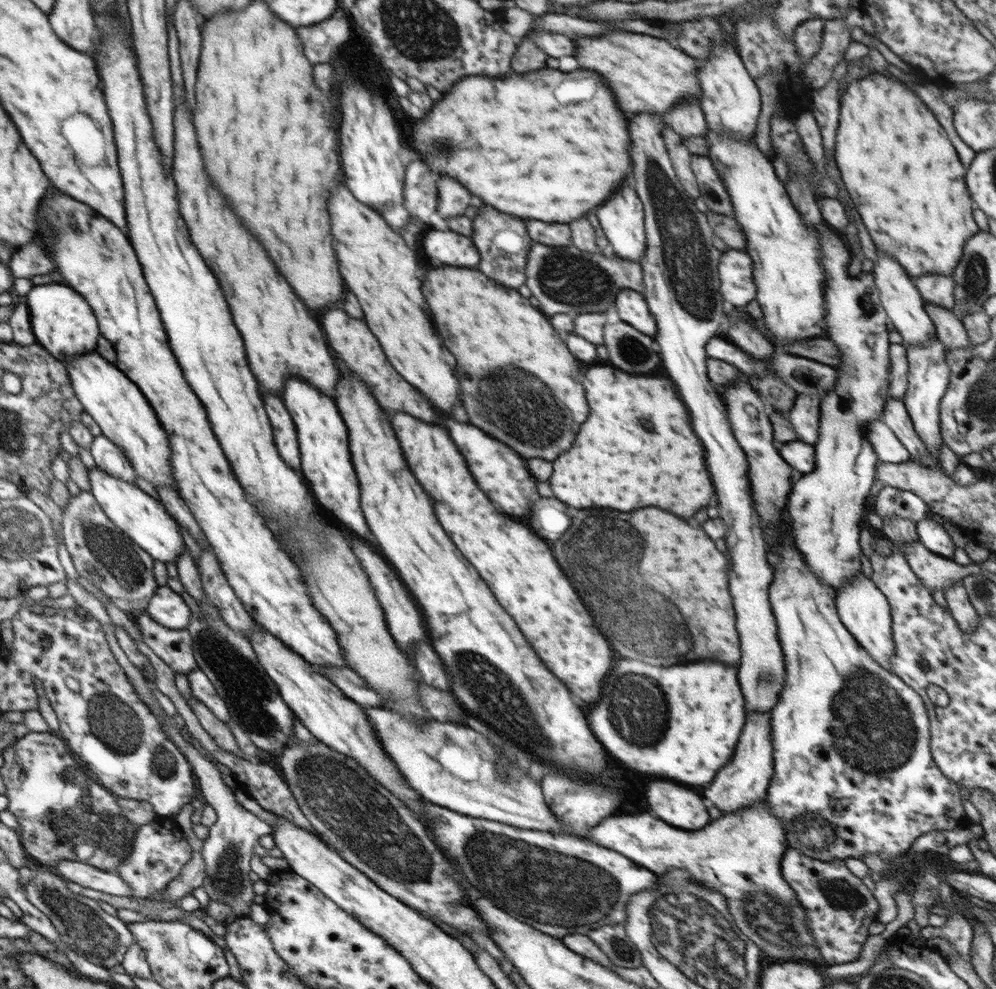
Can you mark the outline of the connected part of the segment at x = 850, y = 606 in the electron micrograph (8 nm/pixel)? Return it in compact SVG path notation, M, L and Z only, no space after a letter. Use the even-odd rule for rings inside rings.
M864 573L857 574L835 597L836 609L848 632L866 649L866 652L882 667L891 671L891 656L894 656L891 608L885 594Z

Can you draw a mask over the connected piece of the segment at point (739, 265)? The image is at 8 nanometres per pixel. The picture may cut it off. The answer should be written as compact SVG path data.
M727 248L719 256L719 291L726 307L734 304L738 308L744 308L756 298L753 272L752 259L745 250Z

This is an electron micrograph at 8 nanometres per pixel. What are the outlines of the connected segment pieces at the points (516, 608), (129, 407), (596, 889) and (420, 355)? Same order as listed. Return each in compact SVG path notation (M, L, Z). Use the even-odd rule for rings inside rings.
M404 412L394 413L392 428L396 432L396 438L402 446L402 450L404 450L410 471L416 476L416 480L424 486L424 490L430 494L430 498L434 500L436 516L438 516L440 524L444 526L446 534L452 538L452 542L458 546L458 550L470 560L470 564L480 572L484 582L488 582L496 600L514 618L514 622L518 624L518 628L526 636L526 640L532 644L536 654L548 666L548 670L552 670L552 674L556 678L560 678L578 700L582 700L580 708L598 702L600 684L610 670L610 646L608 646L606 638L598 632L592 616L588 614L586 606L578 598L576 590L572 588L572 584L568 582L564 572L560 570L548 544L542 538L538 538L536 534L532 534L526 526L502 516L494 508L494 504L490 510L490 500L474 482L474 478L464 462L464 456L456 450L454 442L450 440L450 436L444 432L444 429L424 424L418 418L412 418L410 414L404 414ZM412 458L420 458L420 462L416 462L412 466Z
M96 351L75 356L64 362L70 372L71 385L83 409L131 462L136 475L152 483L155 488L176 488L170 470L172 451L169 434L162 428L155 410L141 390L116 365L102 358Z
M432 803L426 806L426 816L434 824L430 826L434 830L430 836L436 836L434 840L446 856L459 862L464 876L473 887L512 918L554 938L562 938L566 934L588 934L588 930L624 922L628 899L648 888L654 880L650 870L614 850L596 846L594 842L578 836L520 830L492 820L468 818Z
M342 184L332 190L328 212L332 218L332 246L336 250L340 274L346 288L360 300L363 320L380 340L384 354L396 372L416 386L443 414L450 412L460 400L456 360L442 346L442 340L430 322L420 278L416 278L416 254L410 250L408 238L404 238L404 242L381 214L356 200Z

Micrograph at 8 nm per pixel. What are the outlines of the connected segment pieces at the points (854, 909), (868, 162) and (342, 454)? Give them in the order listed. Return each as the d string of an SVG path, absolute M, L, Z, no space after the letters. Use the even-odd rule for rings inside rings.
M787 847L781 860L781 873L784 880L796 893L800 904L807 914L807 927L814 937L816 949L820 951L823 959L830 965L838 965L856 961L862 953L863 943L869 937L869 926L877 920L879 904L873 892L864 885L862 879L856 877L846 867L844 859L830 861L817 860L802 854L798 849Z
M876 72L849 83L840 99L833 156L842 182L856 204L876 250L882 254L892 254L889 257L894 258L913 279L926 274L953 277L965 242L980 231L977 222L974 222L974 202L970 200L964 184L966 170L962 168L959 154L948 140L944 128L924 106L924 102L902 82L886 76L886 72L882 72L882 76Z
M290 378L283 390L282 400L288 408L290 416L296 425L299 449L301 452L300 475L312 486L312 494L316 500L332 512L332 521L346 526L354 536L362 538L371 545L373 550L380 552L381 548L373 537L360 503L360 485L357 472L352 466L351 452L348 450L348 432L346 424L330 396L320 394L317 388L306 384L300 378Z

